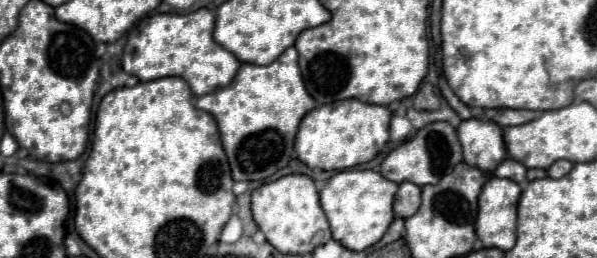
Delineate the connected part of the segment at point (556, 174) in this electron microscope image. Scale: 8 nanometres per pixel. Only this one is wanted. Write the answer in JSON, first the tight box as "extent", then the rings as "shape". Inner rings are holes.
{"extent":[547,161,573,179],"shape":[[[555,161],[555,163],[547,169],[547,175],[553,177],[553,179],[561,179],[561,175],[567,175],[571,169],[573,169],[573,163],[571,163],[571,161]]]}

